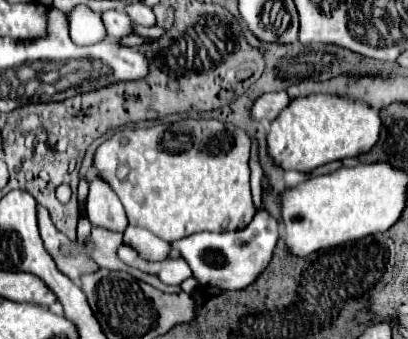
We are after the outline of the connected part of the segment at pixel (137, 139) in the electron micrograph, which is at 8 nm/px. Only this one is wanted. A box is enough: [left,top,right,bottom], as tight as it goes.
[92,120,254,242]

